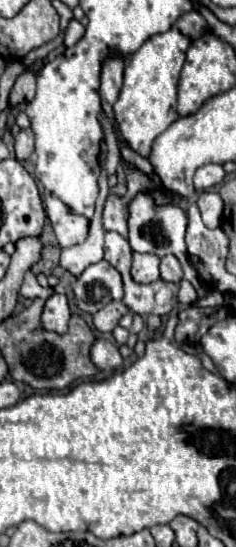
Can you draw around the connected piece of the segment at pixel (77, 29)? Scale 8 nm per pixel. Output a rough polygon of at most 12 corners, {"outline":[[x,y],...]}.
{"outline":[[71,19],[65,33],[65,47],[75,45],[83,37],[85,27]]}

